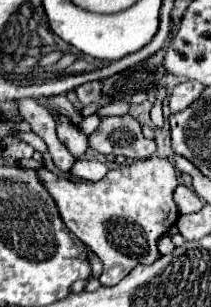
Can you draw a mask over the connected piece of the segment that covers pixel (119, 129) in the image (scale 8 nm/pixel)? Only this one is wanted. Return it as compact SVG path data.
M130 114L104 118L102 126L88 136L88 144L104 156L122 154L132 160L150 158L156 152L156 142L144 138L142 124Z

